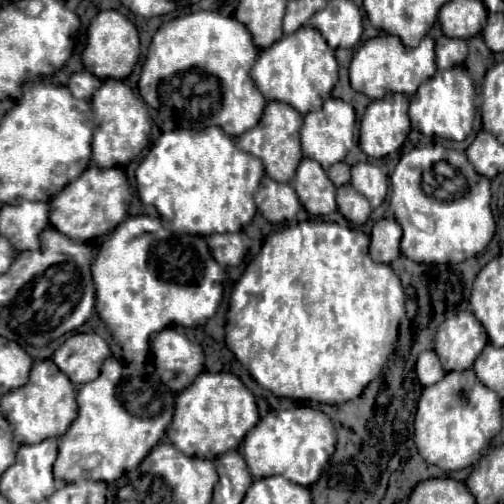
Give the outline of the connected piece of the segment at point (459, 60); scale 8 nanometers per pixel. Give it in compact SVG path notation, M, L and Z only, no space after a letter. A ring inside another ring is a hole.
M437 37L435 39L435 61L439 71L451 69L455 65L463 65L467 57L467 41L465 39L451 39L451 37Z

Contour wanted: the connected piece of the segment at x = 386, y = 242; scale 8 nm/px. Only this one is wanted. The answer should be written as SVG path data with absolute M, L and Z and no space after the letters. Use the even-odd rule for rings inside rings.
M381 219L373 225L371 233L371 247L369 255L377 263L393 263L401 251L399 251L399 241L401 241L401 227L395 219Z

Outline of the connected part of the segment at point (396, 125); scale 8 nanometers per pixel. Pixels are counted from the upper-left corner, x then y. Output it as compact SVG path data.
M401 93L373 101L361 119L359 145L369 157L397 151L409 135L409 99Z

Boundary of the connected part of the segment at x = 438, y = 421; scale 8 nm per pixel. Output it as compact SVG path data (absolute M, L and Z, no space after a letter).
M473 369L467 371L451 371L447 373L439 383L425 387L415 413L415 445L419 449L419 455L423 461L433 463L441 467L443 471L461 471L465 467L477 465L479 457L483 457L483 451L491 445L493 437L501 431L501 401L487 389L479 379L475 377Z

